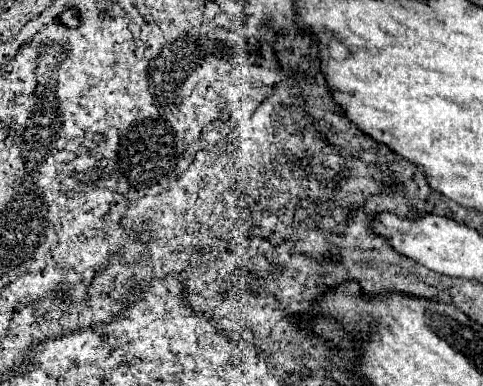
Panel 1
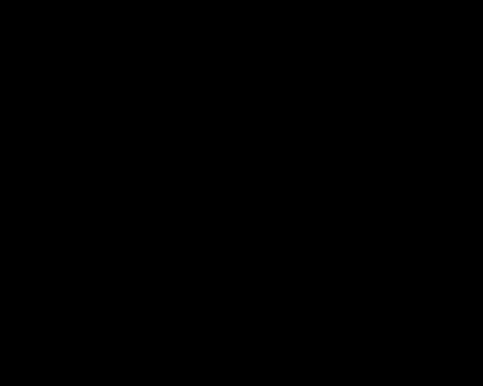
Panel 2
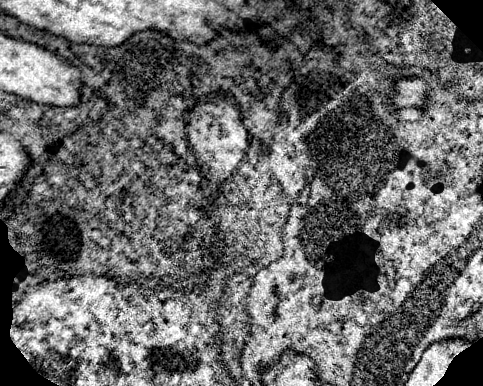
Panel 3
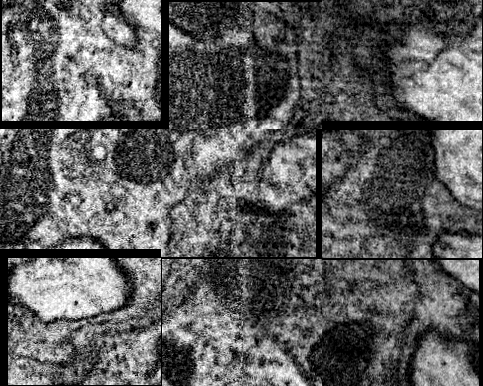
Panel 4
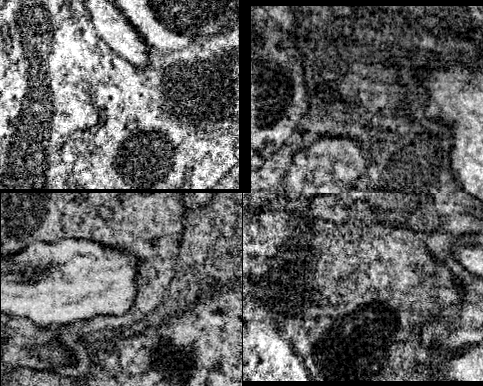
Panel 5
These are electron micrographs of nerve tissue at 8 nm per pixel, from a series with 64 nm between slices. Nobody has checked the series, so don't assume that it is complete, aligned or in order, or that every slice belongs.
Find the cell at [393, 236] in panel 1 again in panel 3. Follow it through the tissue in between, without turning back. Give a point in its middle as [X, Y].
[15, 66]

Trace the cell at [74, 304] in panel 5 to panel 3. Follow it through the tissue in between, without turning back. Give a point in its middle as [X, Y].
[291, 385]

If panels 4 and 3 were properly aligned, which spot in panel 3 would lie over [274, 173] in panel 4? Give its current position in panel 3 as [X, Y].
[228, 152]

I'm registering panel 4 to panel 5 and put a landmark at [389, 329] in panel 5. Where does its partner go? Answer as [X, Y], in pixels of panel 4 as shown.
[383, 338]

